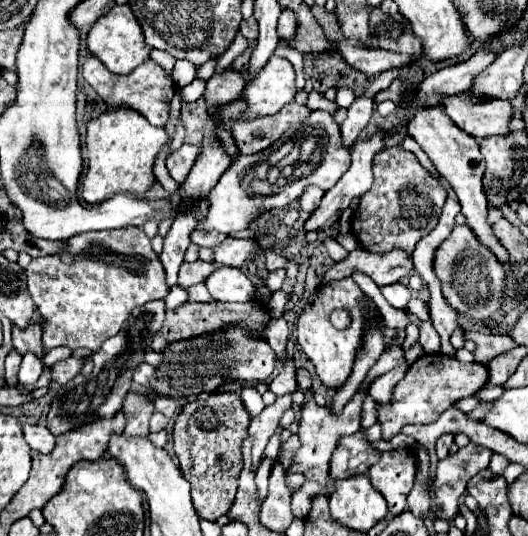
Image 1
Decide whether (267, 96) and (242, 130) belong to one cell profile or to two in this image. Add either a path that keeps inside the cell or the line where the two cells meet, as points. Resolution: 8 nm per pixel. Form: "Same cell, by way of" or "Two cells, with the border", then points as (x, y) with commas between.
Two cells, with the border (241, 119), (247, 120), (251, 119), (251, 117), (274, 115), (286, 104), (294, 101)

